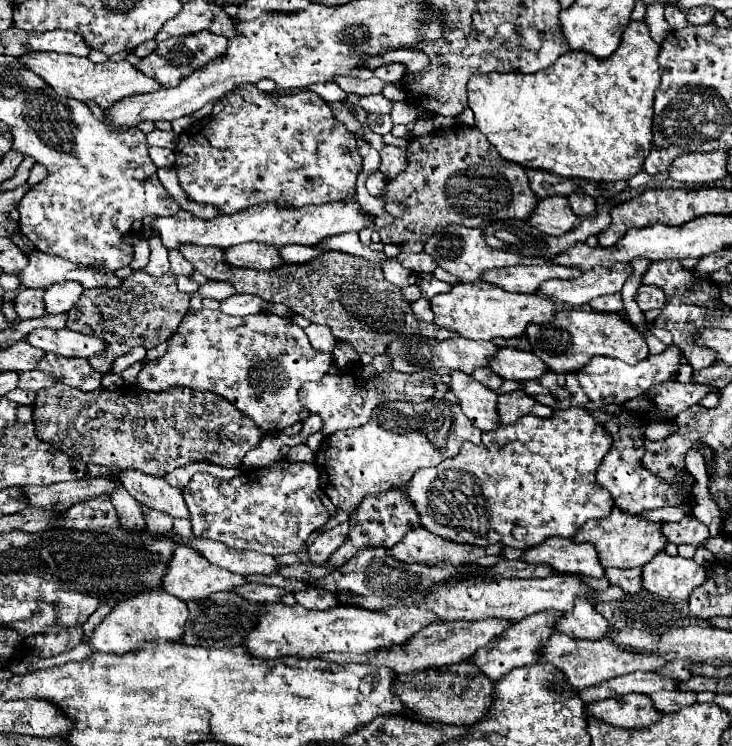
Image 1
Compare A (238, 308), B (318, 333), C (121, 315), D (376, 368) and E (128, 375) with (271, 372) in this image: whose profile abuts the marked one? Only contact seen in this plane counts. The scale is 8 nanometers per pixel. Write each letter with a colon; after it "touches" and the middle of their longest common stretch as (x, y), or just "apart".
A: touches (241, 316)
B: touches (312, 345)
C: touches (178, 325)
D: touches (300, 389)
E: touches (138, 373)

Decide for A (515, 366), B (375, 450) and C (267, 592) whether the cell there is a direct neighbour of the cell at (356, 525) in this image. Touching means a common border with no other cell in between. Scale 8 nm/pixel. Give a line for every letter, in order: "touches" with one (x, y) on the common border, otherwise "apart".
A: apart
B: touches (375, 494)
C: apart

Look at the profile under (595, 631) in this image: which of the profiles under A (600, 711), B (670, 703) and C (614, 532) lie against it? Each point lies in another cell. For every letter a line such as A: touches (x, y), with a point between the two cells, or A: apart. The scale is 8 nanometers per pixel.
A: apart
B: apart
C: apart

